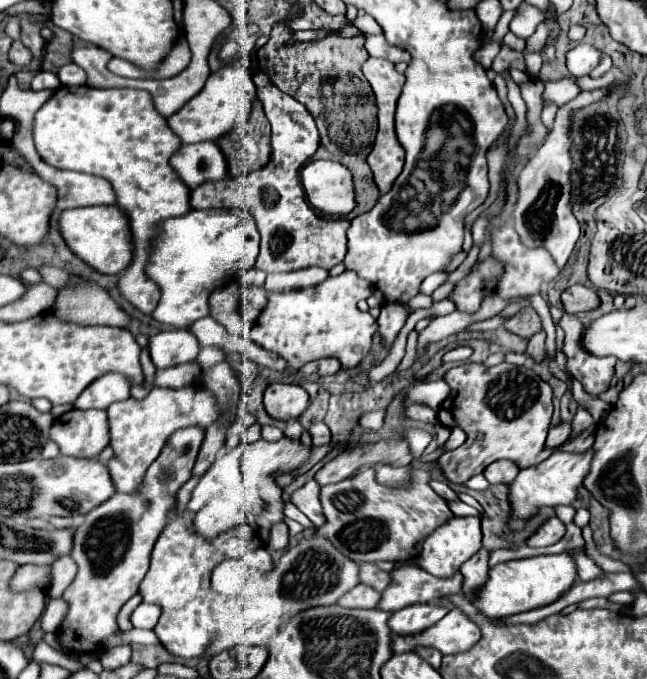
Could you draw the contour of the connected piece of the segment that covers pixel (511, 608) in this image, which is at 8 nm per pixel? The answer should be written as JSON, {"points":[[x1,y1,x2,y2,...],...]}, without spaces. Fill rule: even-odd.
{"points":[[570,554,510,560,490,568,486,586,482,586,482,590,478,590,478,598,472,598,470,602,480,614,484,614,490,620,508,618,556,602,566,590,574,586,576,580,578,580,576,562]]}

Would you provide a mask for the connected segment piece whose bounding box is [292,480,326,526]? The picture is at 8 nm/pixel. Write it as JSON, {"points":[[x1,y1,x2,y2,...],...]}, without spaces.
{"points":[[308,480,302,488,298,488,294,494,292,494,292,504,304,512,316,526,322,526,326,522,324,518,324,512,322,512,322,502,318,498,320,494,320,486,316,480]]}

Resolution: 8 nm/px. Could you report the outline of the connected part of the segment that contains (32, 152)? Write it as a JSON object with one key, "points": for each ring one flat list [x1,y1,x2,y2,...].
{"points":[[14,134,14,138,10,140,10,148,16,150,18,154,22,154,22,158,34,168,34,172,48,184,52,184,56,190,58,190,58,202,56,202,56,208,58,210,64,210,64,208,78,208,87,206,98,206,98,204,114,204,116,196,114,196,114,190,110,186,108,180,104,178,98,178,98,176,92,176,92,174,84,174,84,172,72,172,72,170,58,170,50,164,46,164,36,148,34,148,34,142,32,142,32,134]]}

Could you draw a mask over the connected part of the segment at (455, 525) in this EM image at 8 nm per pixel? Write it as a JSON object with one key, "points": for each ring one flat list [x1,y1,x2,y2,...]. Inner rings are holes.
{"points":[[454,516,424,540,422,552,420,552,416,562,418,562,420,568,430,572,432,576,448,578,456,570,460,570,460,566,470,556,474,556,480,550,480,540,482,540,482,532,480,532,480,518,478,516,466,516,466,518,456,518]]}

